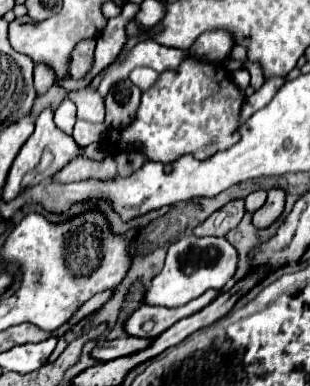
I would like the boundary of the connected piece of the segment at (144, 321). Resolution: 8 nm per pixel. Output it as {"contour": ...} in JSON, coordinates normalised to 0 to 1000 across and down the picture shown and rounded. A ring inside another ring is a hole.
{"contour":[[[668,751],[642,772],[603,782],[577,798],[526,798],[526,793],[448,793],[397,839],[397,855],[423,876],[506,876],[519,860],[552,850],[565,834],[642,808],[674,782],[694,777],[706,751]]]}

